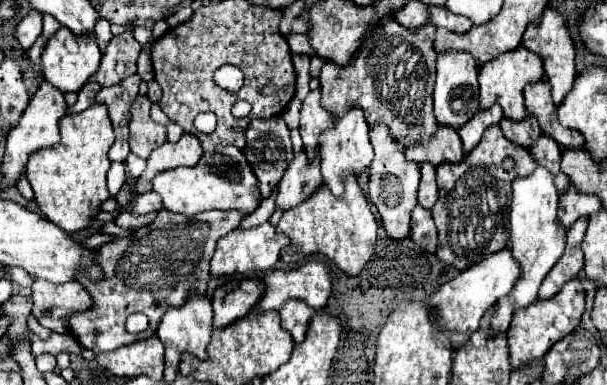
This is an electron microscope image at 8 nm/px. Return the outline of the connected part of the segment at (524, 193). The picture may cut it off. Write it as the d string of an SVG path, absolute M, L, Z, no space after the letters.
M537 167L527 177L517 177L513 181L513 199L511 199L511 215L509 215L509 247L513 249L513 257L521 263L521 277L515 283L513 291L497 303L497 311L491 319L491 329L505 331L511 323L511 315L519 307L527 307L539 297L539 287L543 277L551 271L565 249L565 227L557 217L559 193L555 187L555 177L545 169Z

